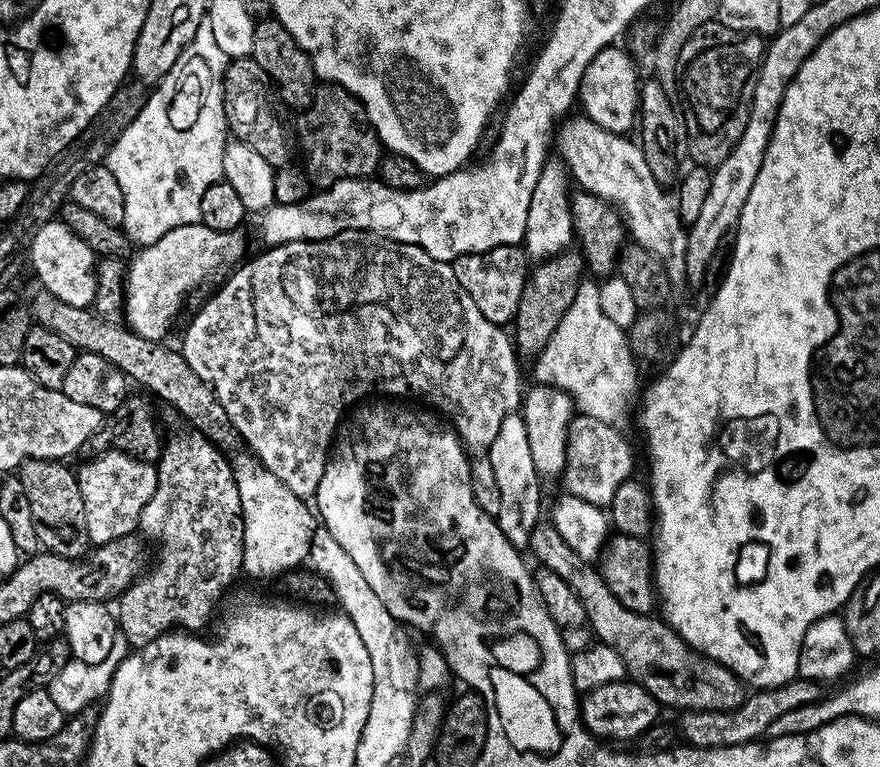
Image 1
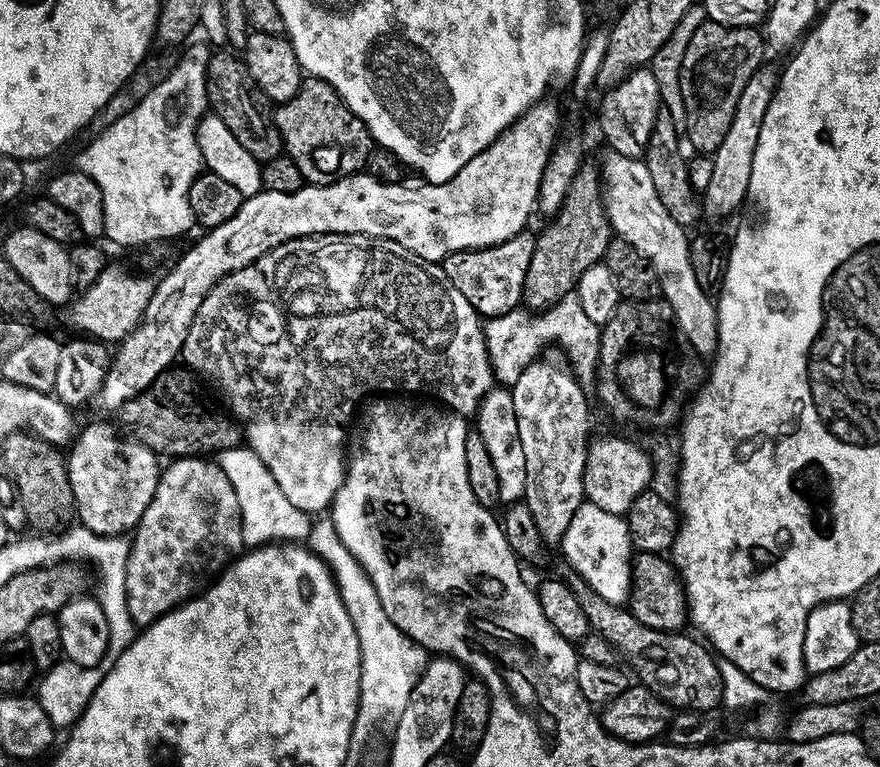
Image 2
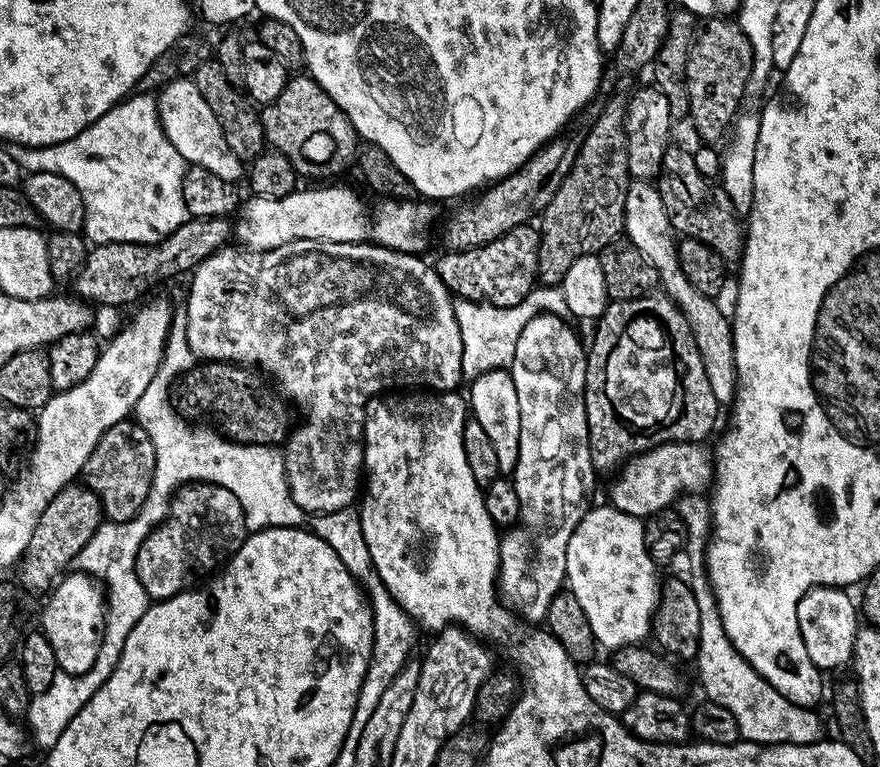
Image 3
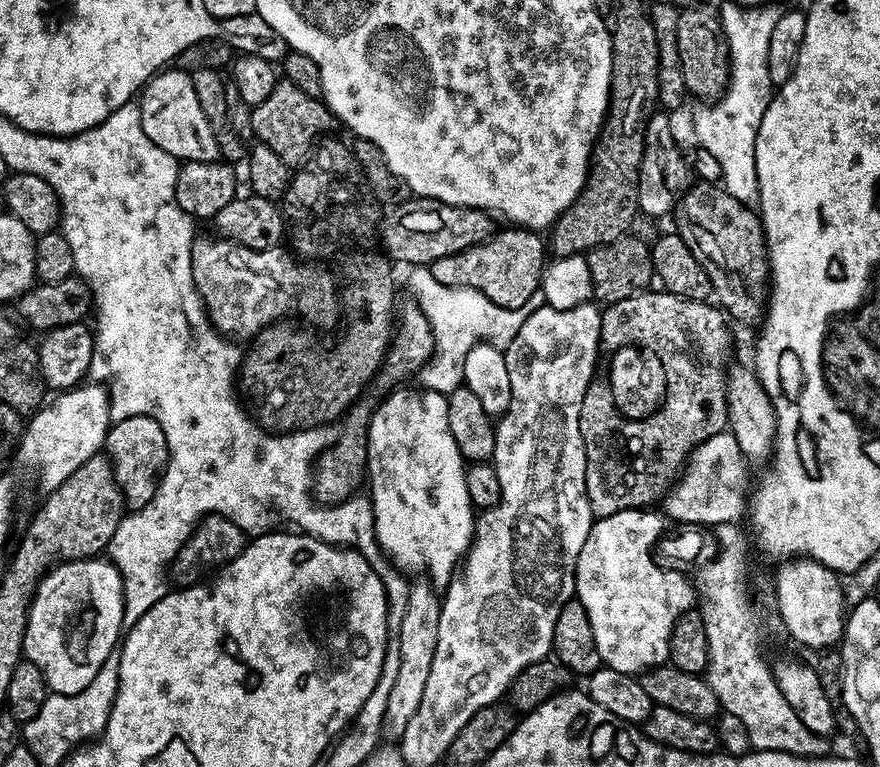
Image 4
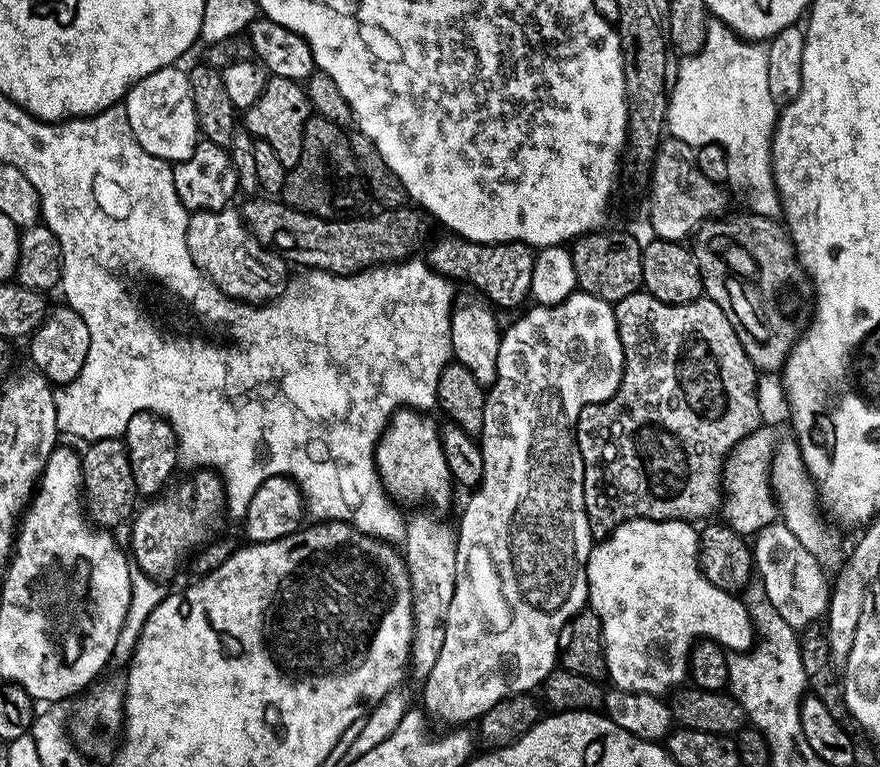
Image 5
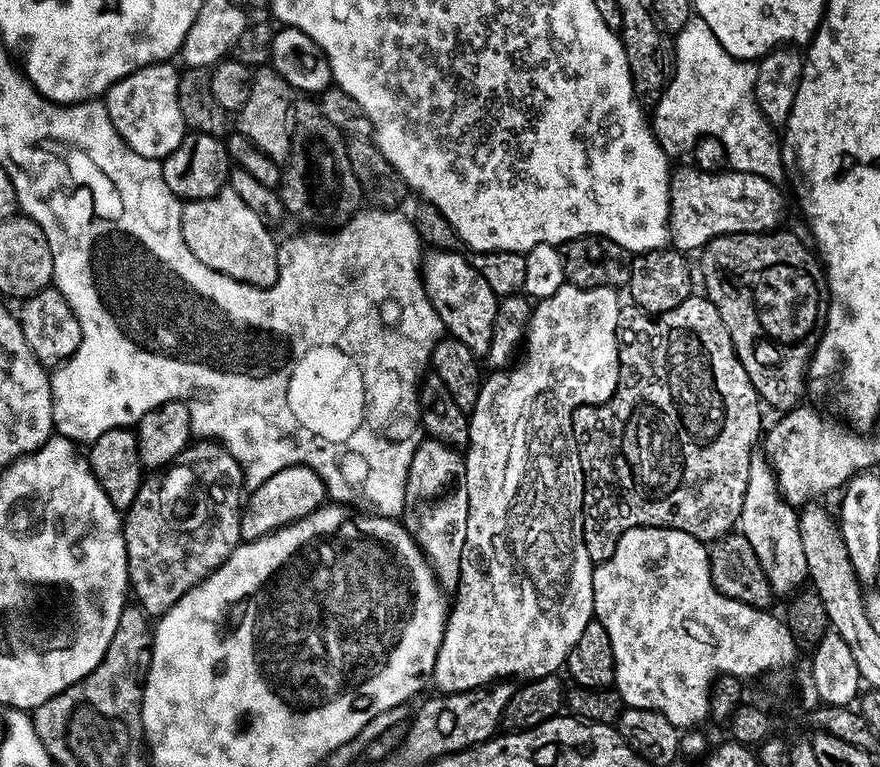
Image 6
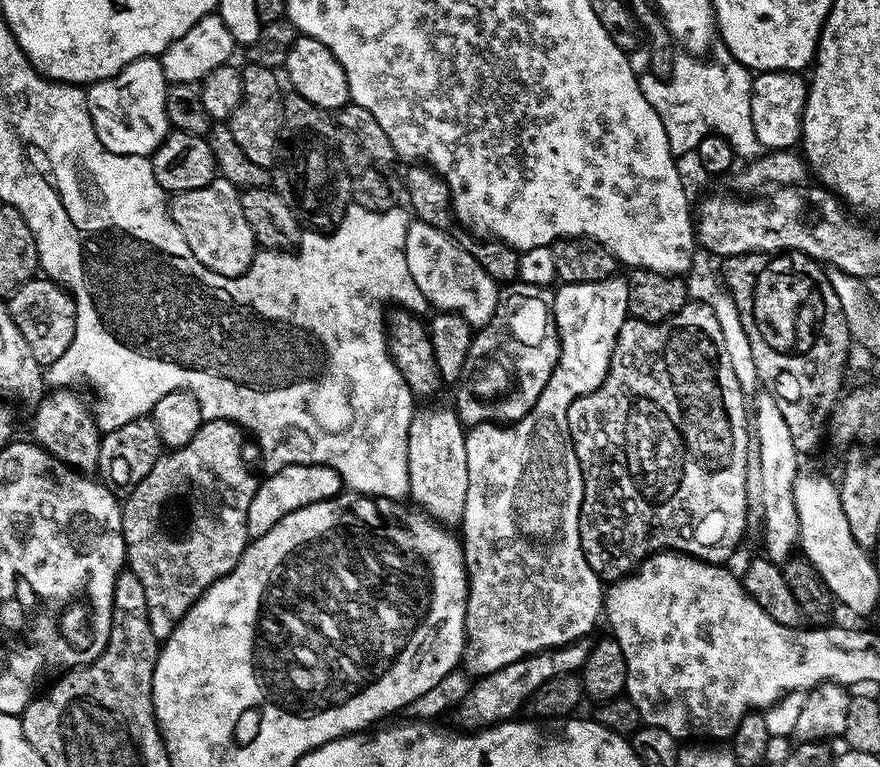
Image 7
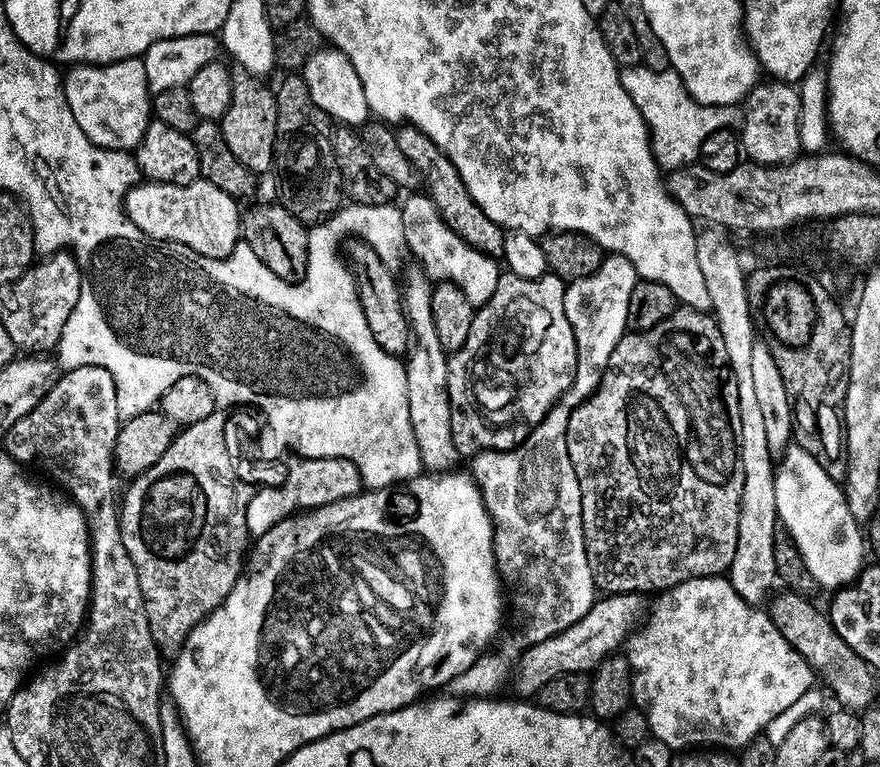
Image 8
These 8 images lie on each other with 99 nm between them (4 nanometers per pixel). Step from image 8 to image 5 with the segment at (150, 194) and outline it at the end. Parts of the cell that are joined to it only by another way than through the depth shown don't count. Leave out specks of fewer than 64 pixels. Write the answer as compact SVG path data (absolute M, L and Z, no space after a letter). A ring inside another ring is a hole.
M232 211L191 213L186 234L188 253L205 277L225 296L244 302L260 302L265 299L264 272L275 270L277 257L252 239L241 213Z

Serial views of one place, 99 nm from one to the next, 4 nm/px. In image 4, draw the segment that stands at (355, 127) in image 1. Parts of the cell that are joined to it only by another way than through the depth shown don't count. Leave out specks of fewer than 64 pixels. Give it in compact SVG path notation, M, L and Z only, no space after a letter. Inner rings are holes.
M283 78L277 79L266 102L255 105L251 111L253 137L259 143L270 146L270 150L274 150L274 154L278 154L278 158L282 158L282 162L286 162L292 170L300 168L300 159L313 151L322 136L333 131L334 117L323 99L298 90L294 82Z

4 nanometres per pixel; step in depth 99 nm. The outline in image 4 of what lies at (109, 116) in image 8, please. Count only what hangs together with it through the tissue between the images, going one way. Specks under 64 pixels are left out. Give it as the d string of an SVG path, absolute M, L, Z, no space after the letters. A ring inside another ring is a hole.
M161 70L144 85L138 96L142 130L154 146L162 146L175 156L177 161L215 160L220 156L220 147L214 130L194 94L192 77L183 70Z

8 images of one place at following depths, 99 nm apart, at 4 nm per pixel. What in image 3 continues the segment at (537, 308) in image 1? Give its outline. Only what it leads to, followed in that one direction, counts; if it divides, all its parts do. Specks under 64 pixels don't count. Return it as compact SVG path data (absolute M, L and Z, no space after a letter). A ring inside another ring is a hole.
M612 96L604 104L604 113L593 122L588 128L588 133L583 133L580 141L580 149L574 158L574 166L570 166L570 174L562 182L562 186L558 186L558 190L554 194L554 198L550 198L548 207L544 209L542 215L539 217L540 224L538 223L538 231L540 233L540 245L538 246L538 270L536 275L541 285L557 285L564 280L566 270L570 270L570 266L574 266L574 262L578 262L578 258L583 256L594 256L602 251L608 244L612 244L618 239L621 239L624 232L624 210L627 206L627 190L630 183L628 174L628 147L626 146L626 134L624 133L624 115L628 105L625 97Z

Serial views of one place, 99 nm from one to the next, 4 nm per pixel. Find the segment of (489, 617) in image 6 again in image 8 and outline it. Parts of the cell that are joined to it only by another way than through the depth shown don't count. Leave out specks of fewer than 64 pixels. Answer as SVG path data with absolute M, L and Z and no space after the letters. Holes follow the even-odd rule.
M615 254L605 255L603 262L598 266L598 270L594 270L594 274L590 274L581 280L573 280L567 285L568 289L563 289L564 313L570 322L570 326L574 330L574 342L576 343L576 373L572 379L572 385L564 391L563 396L556 401L556 405L548 411L546 418L542 418L542 422L537 426L531 434L526 437L517 448L511 448L505 452L480 452L471 457L470 475L476 481L476 485L480 487L480 493L484 499L484 505L488 511L488 517L492 519L492 549L496 555L496 571L500 573L503 587L512 595L512 604L516 607L516 620L520 623L520 640L521 645L537 644L546 638L556 636L562 630L566 630L566 626L574 626L574 622L578 622L578 618L586 618L586 614L590 610L590 606L594 606L594 602L598 598L598 589L592 571L590 570L590 562L586 558L586 546L583 545L583 526L582 526L582 494L579 493L578 478L575 477L574 468L571 466L570 454L567 450L566 430L567 423L570 421L571 412L583 403L588 397L595 392L603 378L604 367L610 360L610 354L614 354L614 346L618 346L618 342L624 337L628 327L626 322L626 310L630 306L630 290L634 290L638 277L634 266L625 256L617 256Z

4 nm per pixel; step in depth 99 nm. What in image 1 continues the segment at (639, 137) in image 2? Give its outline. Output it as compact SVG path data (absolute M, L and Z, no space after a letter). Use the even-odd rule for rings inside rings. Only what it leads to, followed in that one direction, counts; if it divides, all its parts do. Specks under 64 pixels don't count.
M609 46L592 59L590 66L586 66L586 72L582 74L578 104L579 107L584 107L583 115L603 130L628 134L638 124L642 76L636 73L636 64L631 60L633 57L625 52L620 46Z

